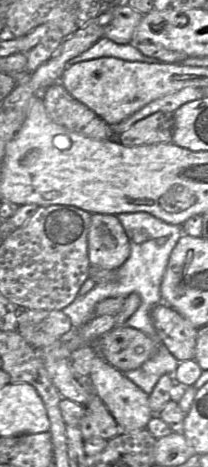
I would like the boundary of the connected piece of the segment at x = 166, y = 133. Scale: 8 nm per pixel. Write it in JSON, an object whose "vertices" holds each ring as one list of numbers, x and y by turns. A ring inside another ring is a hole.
{"vertices":[[158,111,134,123,117,140,133,147,173,141,174,113]]}

